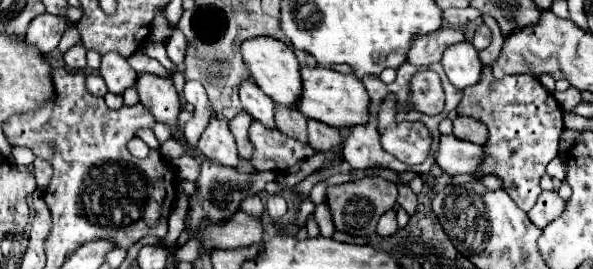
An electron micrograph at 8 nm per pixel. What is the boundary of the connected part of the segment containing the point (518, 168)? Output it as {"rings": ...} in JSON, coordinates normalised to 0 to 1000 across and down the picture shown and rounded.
{"rings":[[[815,245],[811,305],[781,335],[771,424],[794,431],[815,454],[825,483],[825,513],[815,543],[818,595],[804,639],[794,639],[798,662],[838,654],[848,677],[845,699],[865,736],[865,751],[882,788],[892,788],[912,721],[909,669],[919,654],[922,610],[943,565],[939,520],[949,491],[949,409],[933,349],[895,275],[868,275],[835,297],[828,253]]]}

